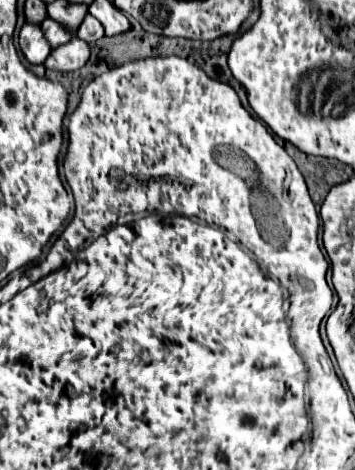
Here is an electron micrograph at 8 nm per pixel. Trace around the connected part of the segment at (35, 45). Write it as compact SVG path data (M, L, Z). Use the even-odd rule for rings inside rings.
M25 23L21 33L19 33L19 47L25 55L25 59L31 63L31 65L43 65L45 59L49 57L49 43L47 39L43 37L43 31L39 25L31 25L31 23Z

